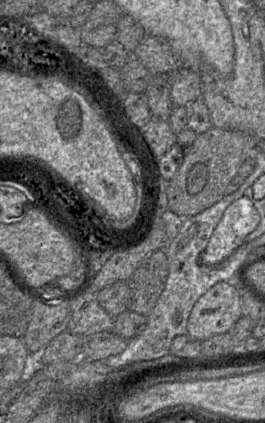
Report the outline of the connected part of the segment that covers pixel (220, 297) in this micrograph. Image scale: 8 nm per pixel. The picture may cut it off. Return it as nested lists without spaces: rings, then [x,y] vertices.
[[[220,281],[212,286],[193,306],[187,334],[204,341],[228,332],[243,316],[242,292],[245,291],[235,281]]]

